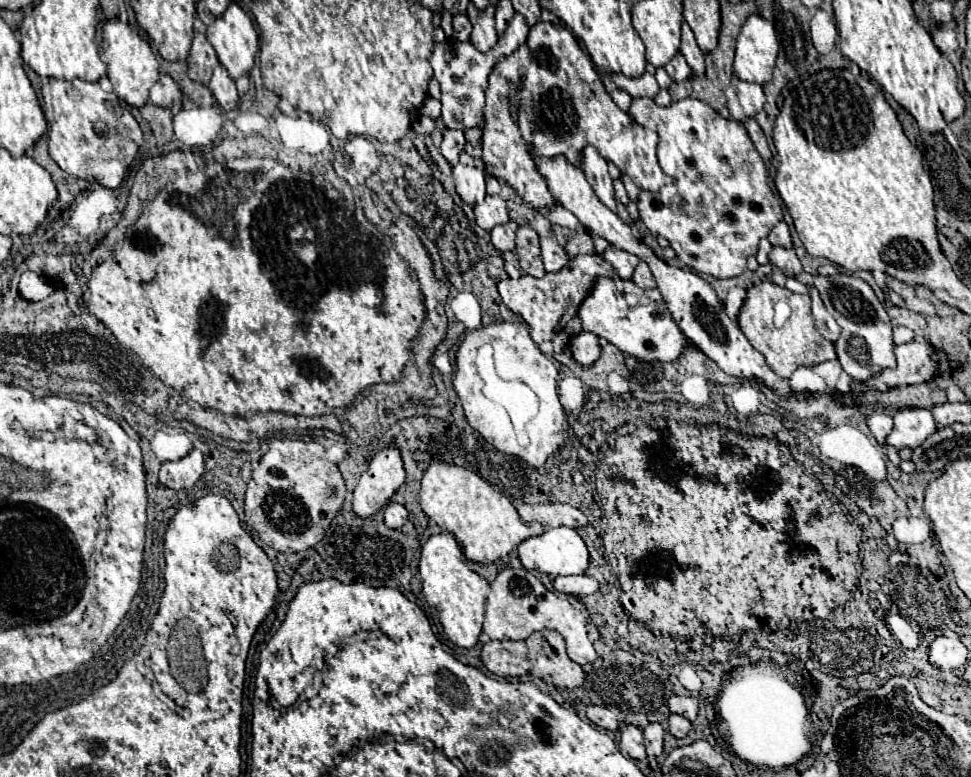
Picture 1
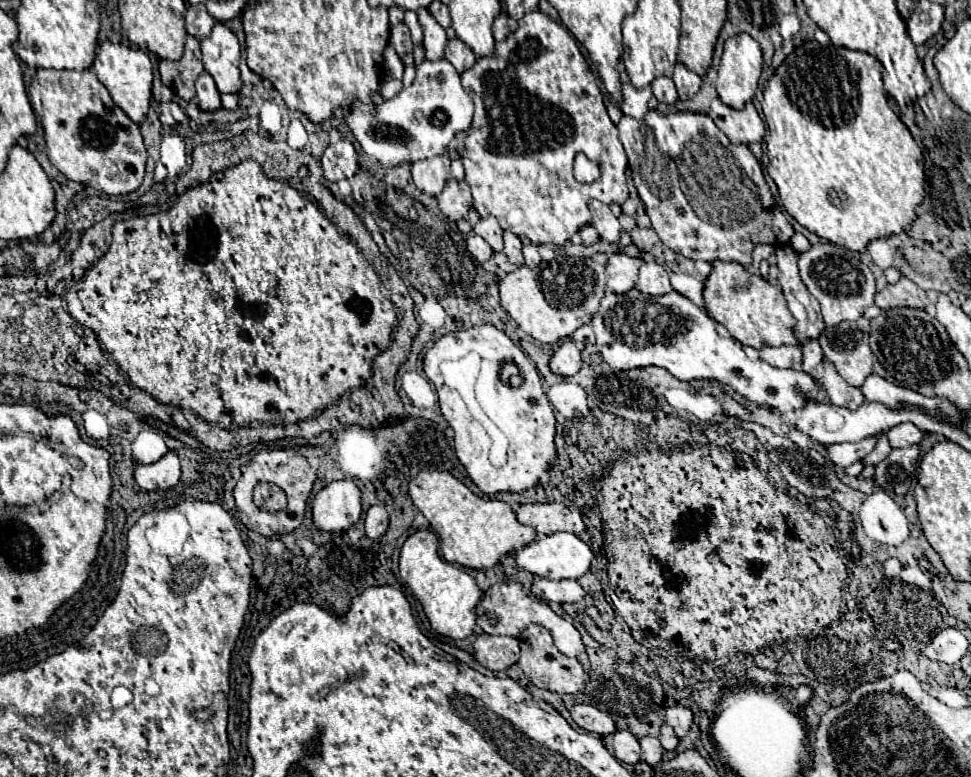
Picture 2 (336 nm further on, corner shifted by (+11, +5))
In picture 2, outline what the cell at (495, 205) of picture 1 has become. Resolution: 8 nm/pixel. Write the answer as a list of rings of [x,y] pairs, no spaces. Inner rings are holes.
[[[493,216],[481,218],[481,220],[475,224],[473,234],[485,238],[495,252],[501,252],[501,250],[503,250],[503,228],[499,226],[499,222],[497,222]]]

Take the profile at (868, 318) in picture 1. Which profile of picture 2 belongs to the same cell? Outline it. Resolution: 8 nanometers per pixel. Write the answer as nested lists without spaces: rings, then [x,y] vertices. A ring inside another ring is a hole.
[[[821,242],[799,254],[799,274],[807,290],[819,300],[827,328],[835,328],[845,320],[859,320],[867,306],[875,300],[875,278],[867,264],[857,260],[843,246]]]

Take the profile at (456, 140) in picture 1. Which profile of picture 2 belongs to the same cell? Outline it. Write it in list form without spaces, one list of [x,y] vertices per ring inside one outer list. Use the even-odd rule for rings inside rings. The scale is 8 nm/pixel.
[[[447,154],[413,162],[411,174],[413,174],[415,186],[425,194],[439,196],[439,192],[443,190],[447,178],[449,178],[449,164],[451,164],[451,160]]]

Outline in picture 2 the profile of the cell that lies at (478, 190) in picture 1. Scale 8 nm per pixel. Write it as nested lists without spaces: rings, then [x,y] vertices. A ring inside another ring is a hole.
[[[449,178],[443,192],[437,196],[439,208],[443,214],[449,214],[449,220],[457,222],[461,218],[467,218],[471,208],[471,192],[469,184],[465,180],[453,180]]]

